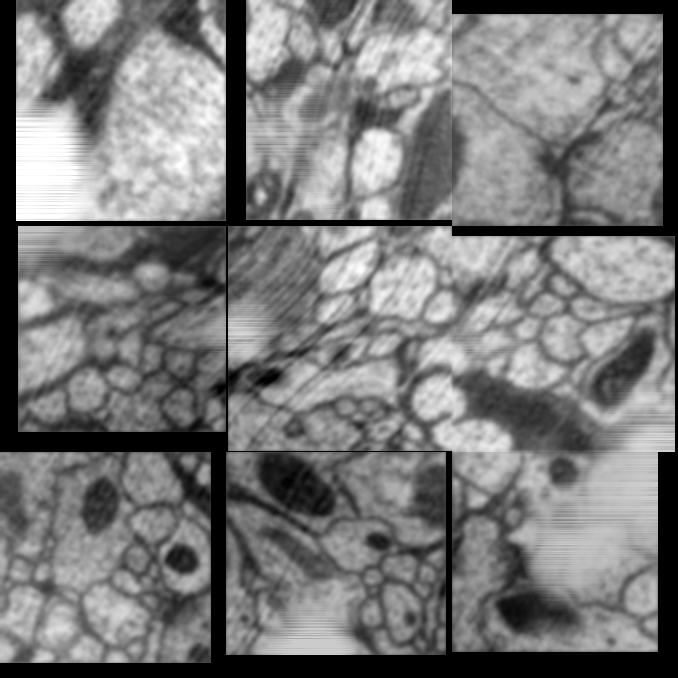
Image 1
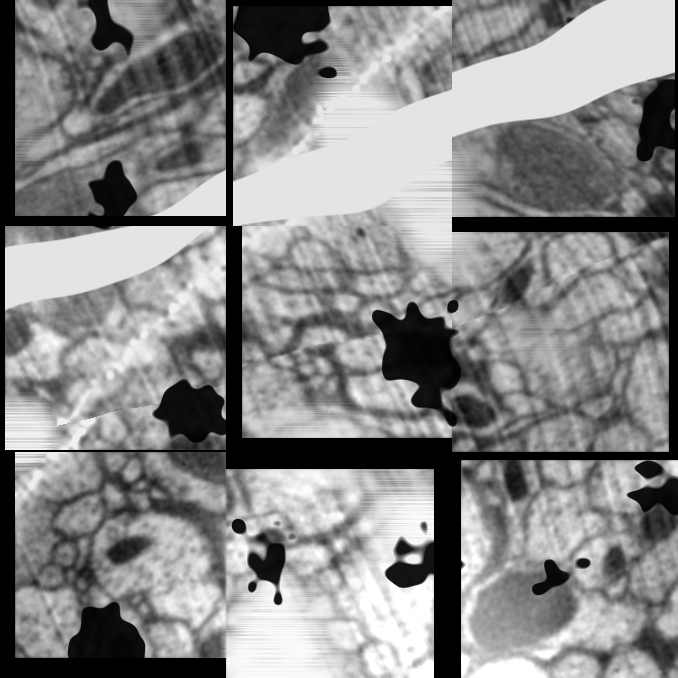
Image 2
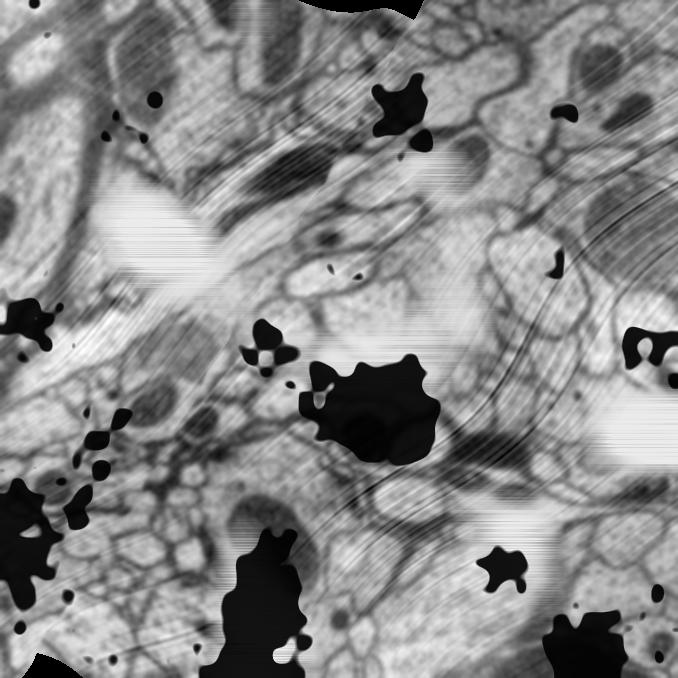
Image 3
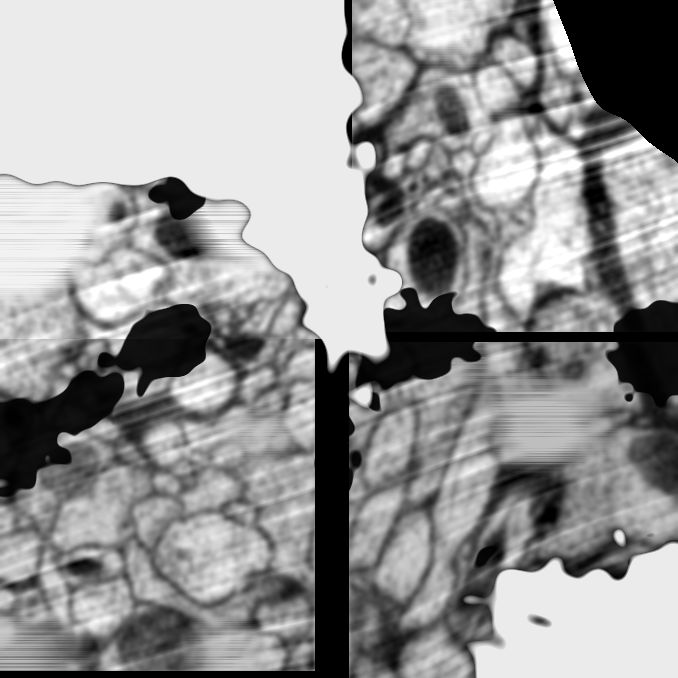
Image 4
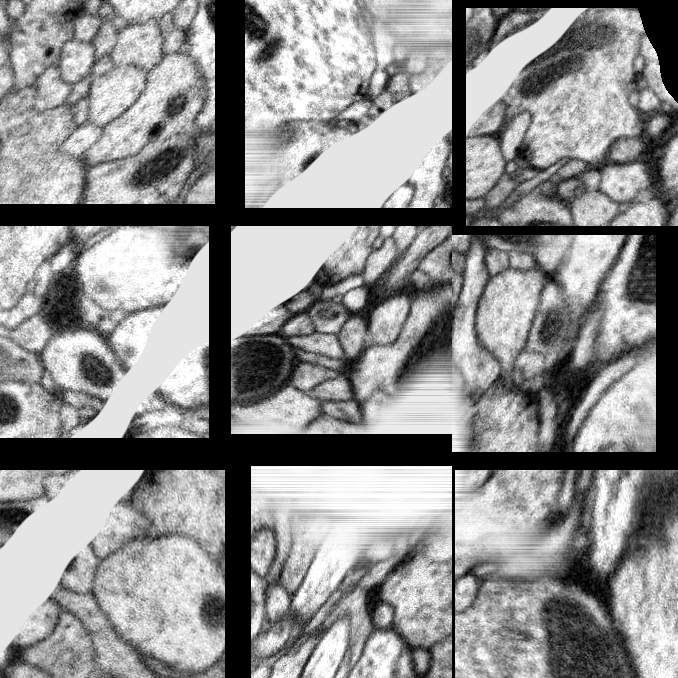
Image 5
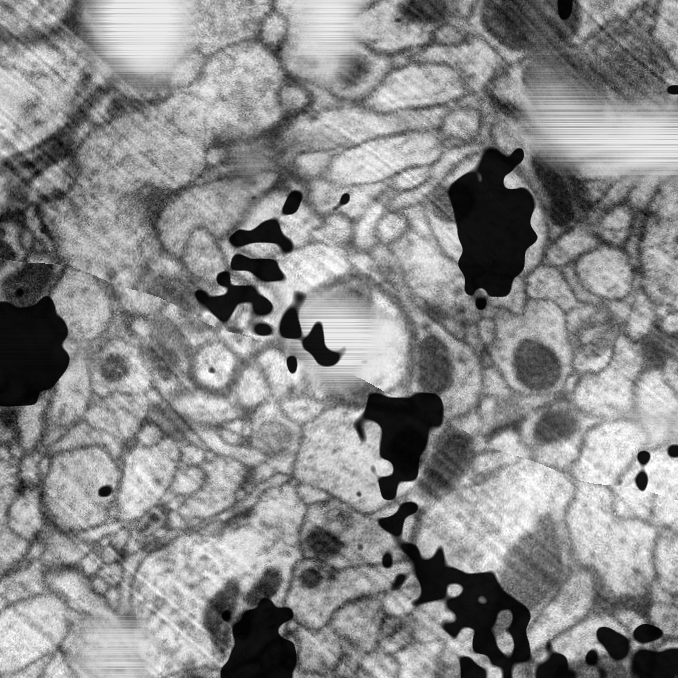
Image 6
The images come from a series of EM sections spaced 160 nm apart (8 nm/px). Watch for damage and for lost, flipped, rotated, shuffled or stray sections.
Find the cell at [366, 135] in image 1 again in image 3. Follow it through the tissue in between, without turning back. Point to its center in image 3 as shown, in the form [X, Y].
[403, 179]

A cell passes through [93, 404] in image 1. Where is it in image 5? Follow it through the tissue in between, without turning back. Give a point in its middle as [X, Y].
[592, 210]

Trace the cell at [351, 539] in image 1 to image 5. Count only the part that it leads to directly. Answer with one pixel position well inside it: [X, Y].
[165, 102]

